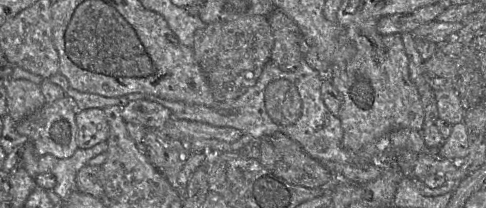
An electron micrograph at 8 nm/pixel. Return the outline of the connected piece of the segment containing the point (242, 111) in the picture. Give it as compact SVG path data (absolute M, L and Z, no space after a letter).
M304 59L293 71L283 71L269 60L254 86L232 101L217 102L216 107L171 101L144 93L131 93L119 97L82 93L73 89L66 77L59 72L48 79L62 88L65 95L74 101L77 110L104 109L107 106L122 108L129 101L143 99L168 108L174 118L216 127L234 128L251 135L255 140L261 140L266 136L281 132L298 143L309 156L320 162L334 161L344 165L352 162L353 154L342 146L343 129L340 119L328 110L322 99L320 89L324 78Z

